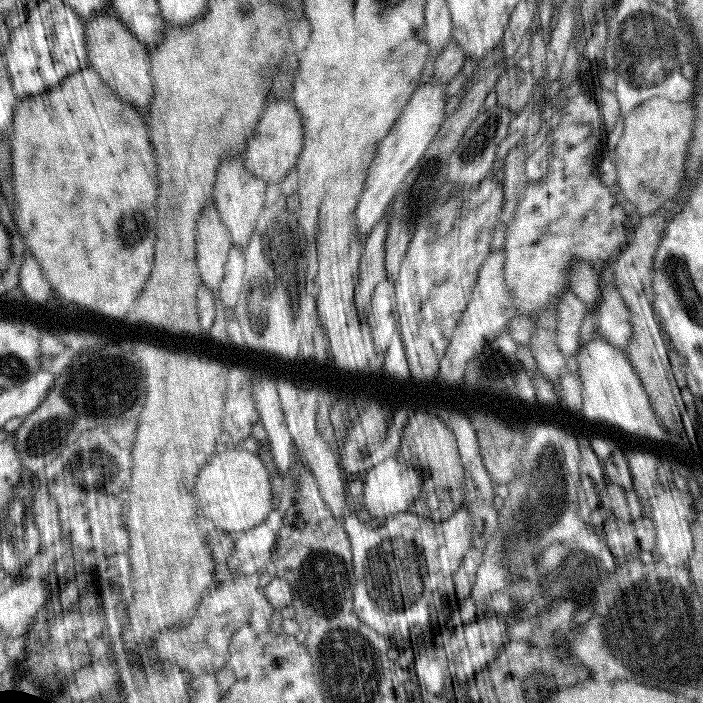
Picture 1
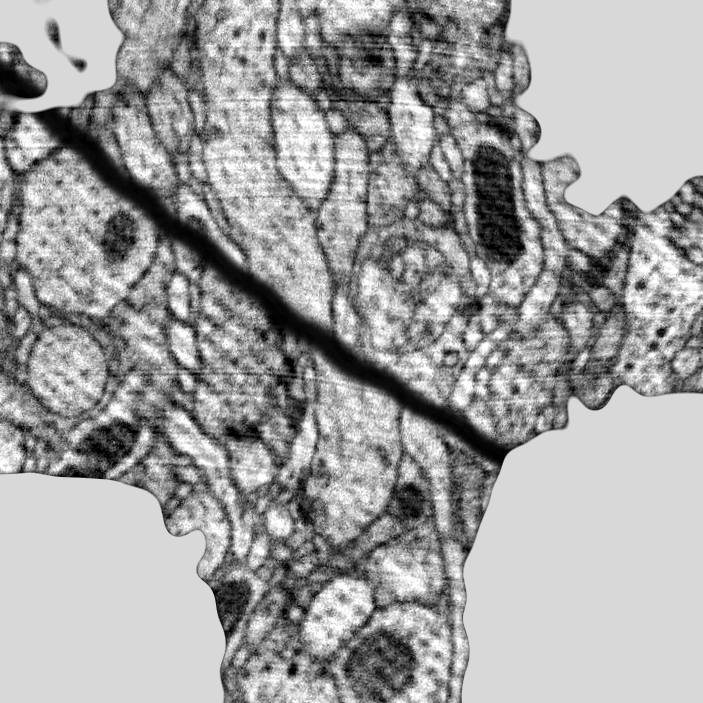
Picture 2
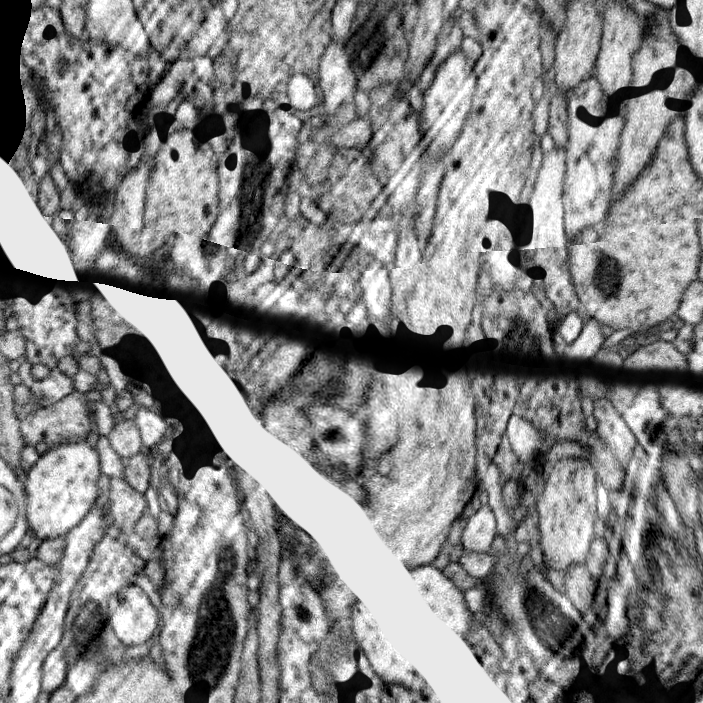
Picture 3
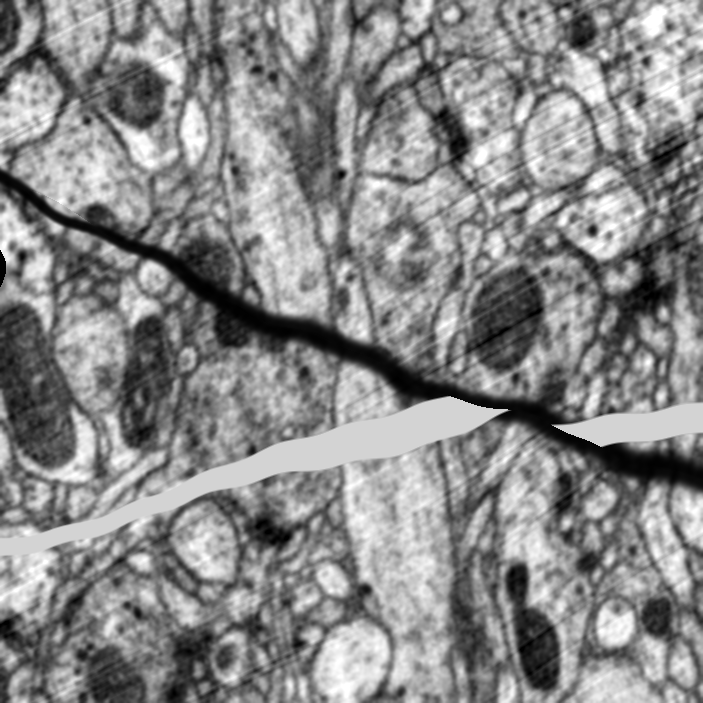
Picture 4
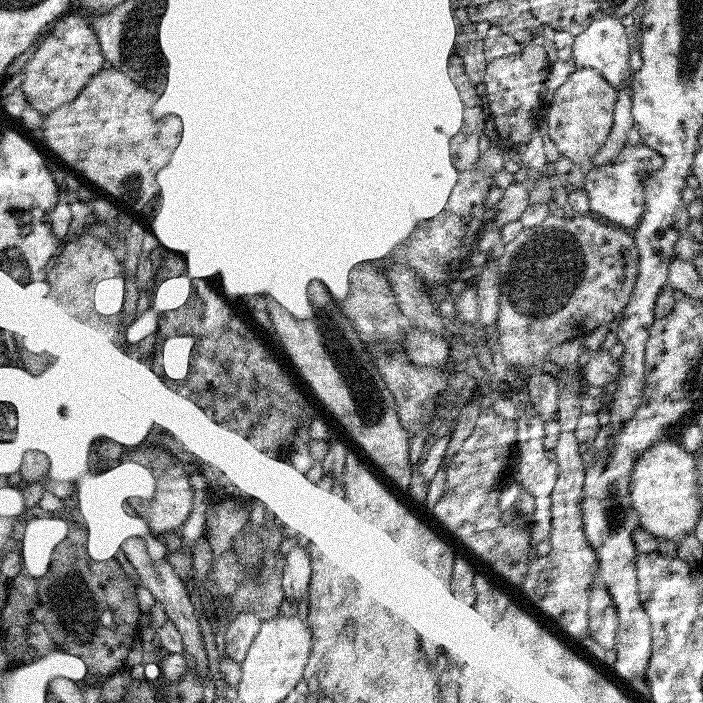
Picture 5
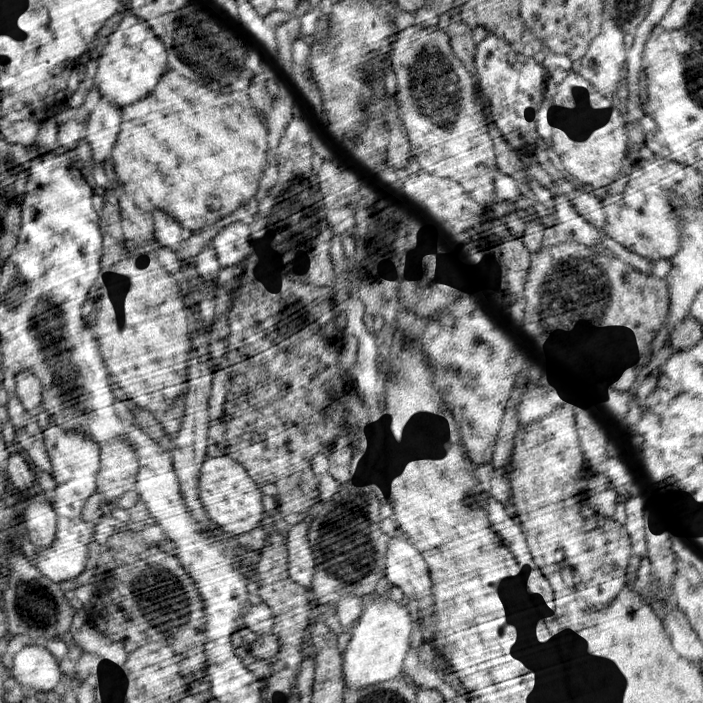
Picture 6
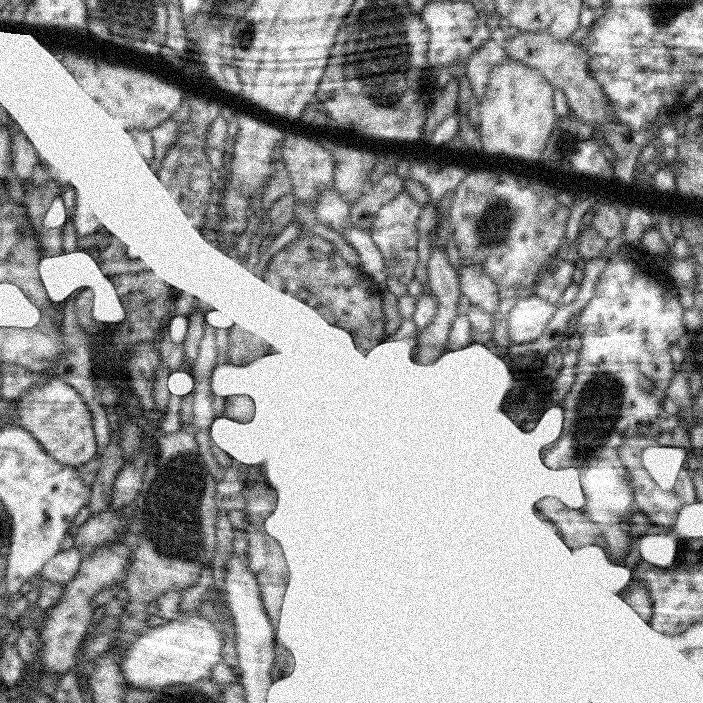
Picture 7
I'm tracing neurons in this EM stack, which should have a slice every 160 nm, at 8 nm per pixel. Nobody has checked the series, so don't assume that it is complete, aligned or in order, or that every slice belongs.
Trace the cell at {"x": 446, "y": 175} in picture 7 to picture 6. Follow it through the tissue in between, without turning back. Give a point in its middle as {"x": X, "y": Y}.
{"x": 572, "y": 227}

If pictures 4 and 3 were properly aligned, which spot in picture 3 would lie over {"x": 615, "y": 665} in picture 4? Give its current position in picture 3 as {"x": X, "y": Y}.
{"x": 136, "y": 654}

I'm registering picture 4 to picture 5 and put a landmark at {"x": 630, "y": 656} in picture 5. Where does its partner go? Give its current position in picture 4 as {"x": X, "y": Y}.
{"x": 702, "y": 689}

